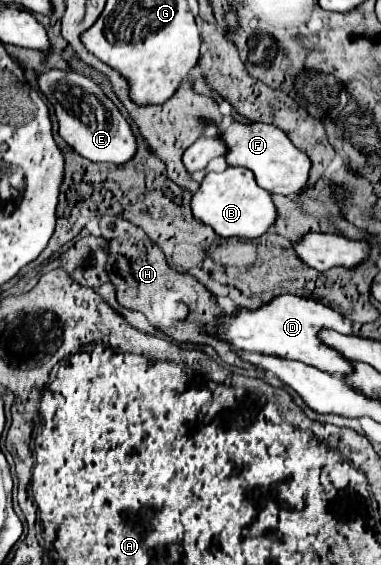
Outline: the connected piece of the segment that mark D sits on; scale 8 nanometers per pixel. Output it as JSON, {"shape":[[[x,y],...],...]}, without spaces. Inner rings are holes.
{"shape":[[[280,295],[256,311],[240,309],[236,315],[222,317],[218,323],[214,323],[212,333],[216,337],[232,343],[240,351],[276,355],[282,359],[294,359],[294,361],[312,365],[316,369],[322,369],[326,373],[338,373],[342,377],[350,377],[350,373],[354,373],[352,363],[342,353],[338,353],[336,349],[332,349],[320,341],[318,333],[322,329],[332,329],[342,335],[354,335],[352,321],[346,319],[342,313],[334,311],[332,307],[328,307],[320,301],[314,301],[314,299],[304,299],[304,297],[296,297],[296,295]]]}

